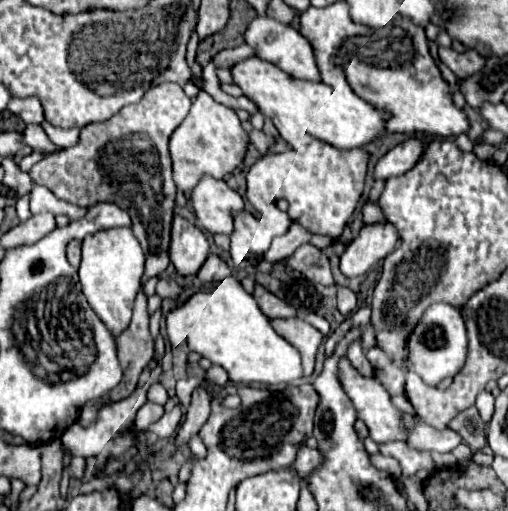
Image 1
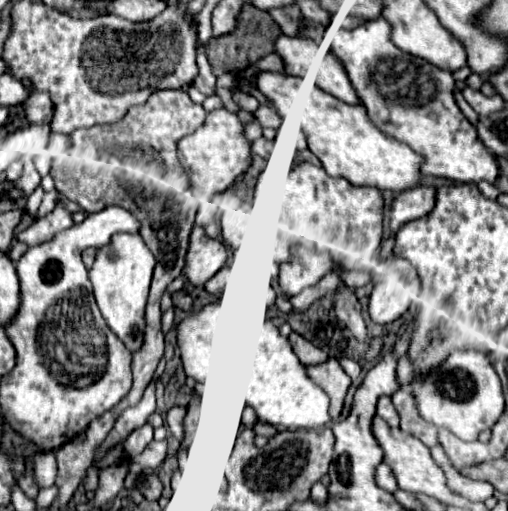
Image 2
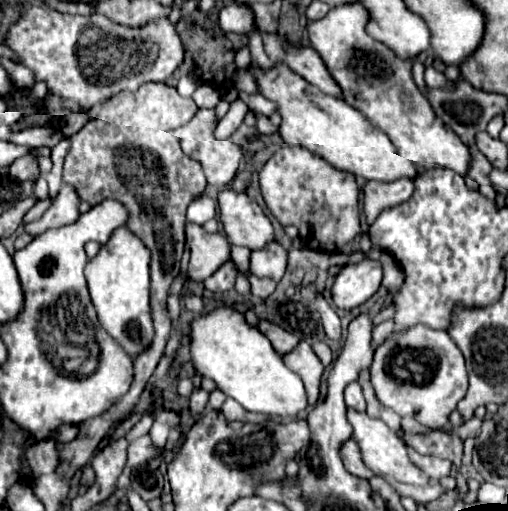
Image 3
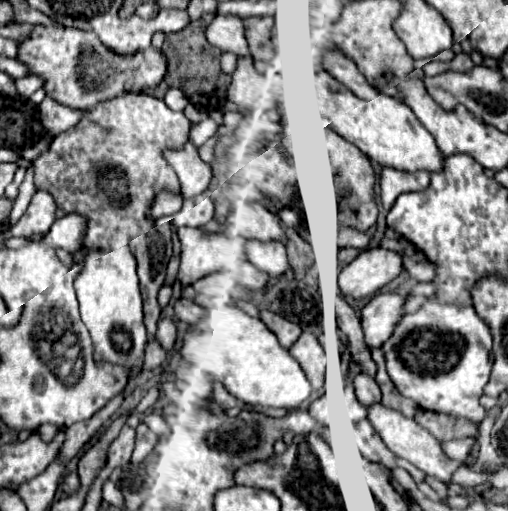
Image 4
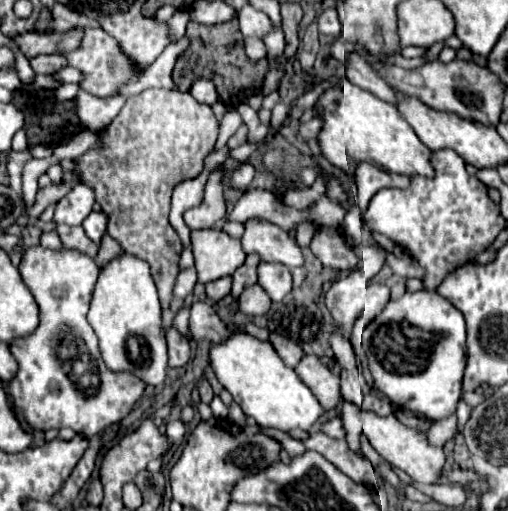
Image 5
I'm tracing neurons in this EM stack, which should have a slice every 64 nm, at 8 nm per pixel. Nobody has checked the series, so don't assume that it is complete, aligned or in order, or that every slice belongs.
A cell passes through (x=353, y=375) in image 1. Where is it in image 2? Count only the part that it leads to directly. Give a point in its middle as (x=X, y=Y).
(x=417, y=474)

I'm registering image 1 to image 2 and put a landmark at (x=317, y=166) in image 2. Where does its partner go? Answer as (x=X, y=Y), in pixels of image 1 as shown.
(x=286, y=147)

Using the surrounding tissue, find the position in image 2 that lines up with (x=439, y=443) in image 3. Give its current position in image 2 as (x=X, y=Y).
(x=481, y=466)

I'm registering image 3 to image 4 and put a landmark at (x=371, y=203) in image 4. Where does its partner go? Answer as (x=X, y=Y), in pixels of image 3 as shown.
(x=351, y=218)

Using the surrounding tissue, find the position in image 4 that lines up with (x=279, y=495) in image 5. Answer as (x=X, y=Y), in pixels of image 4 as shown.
(x=268, y=479)

